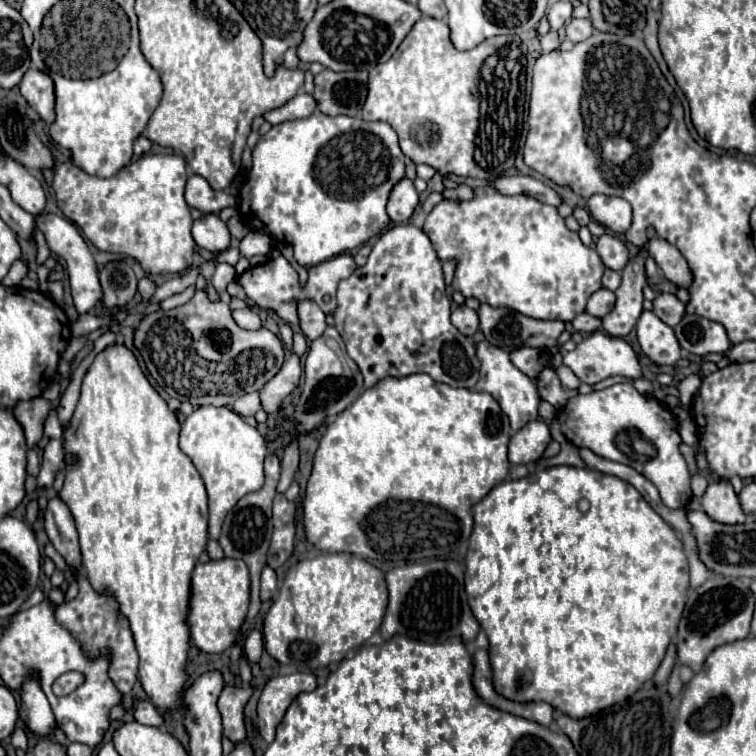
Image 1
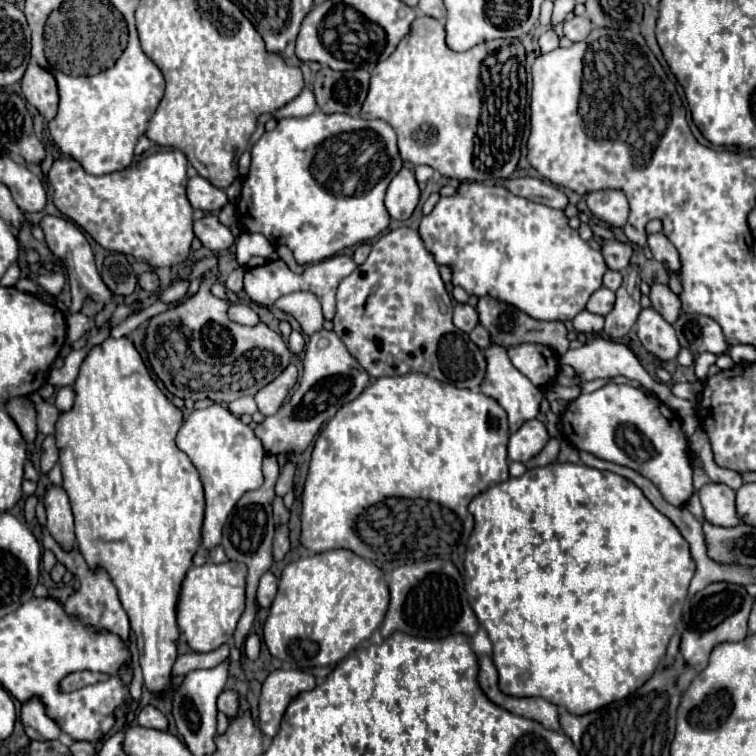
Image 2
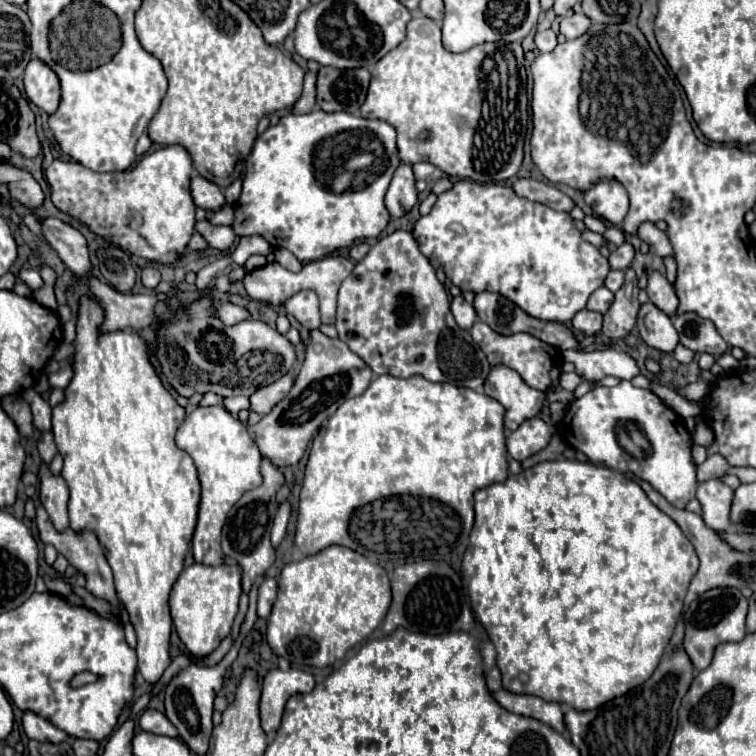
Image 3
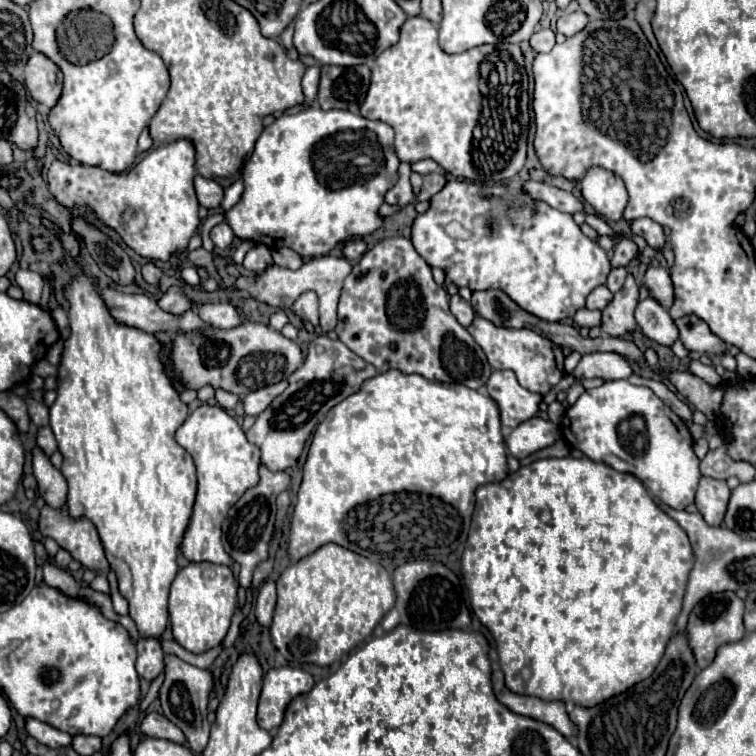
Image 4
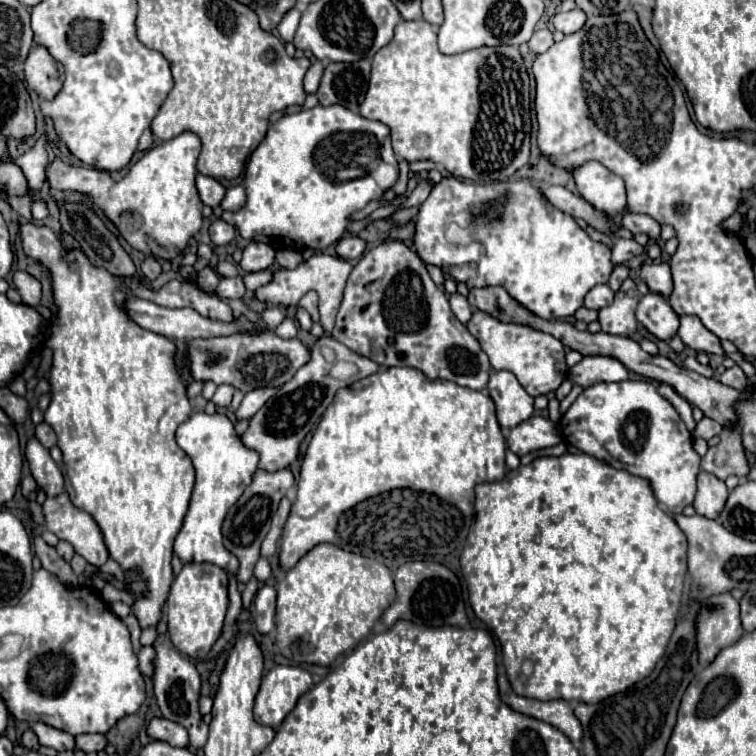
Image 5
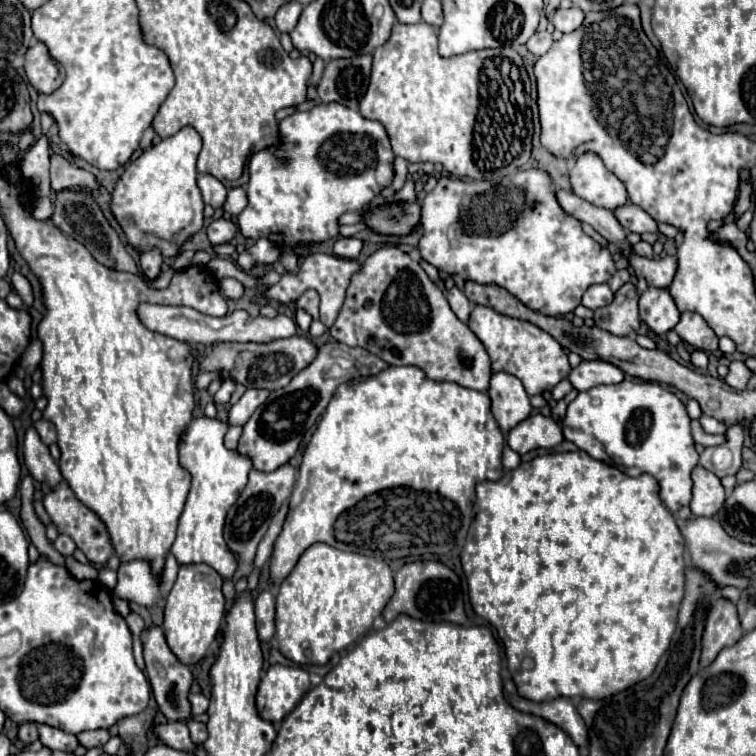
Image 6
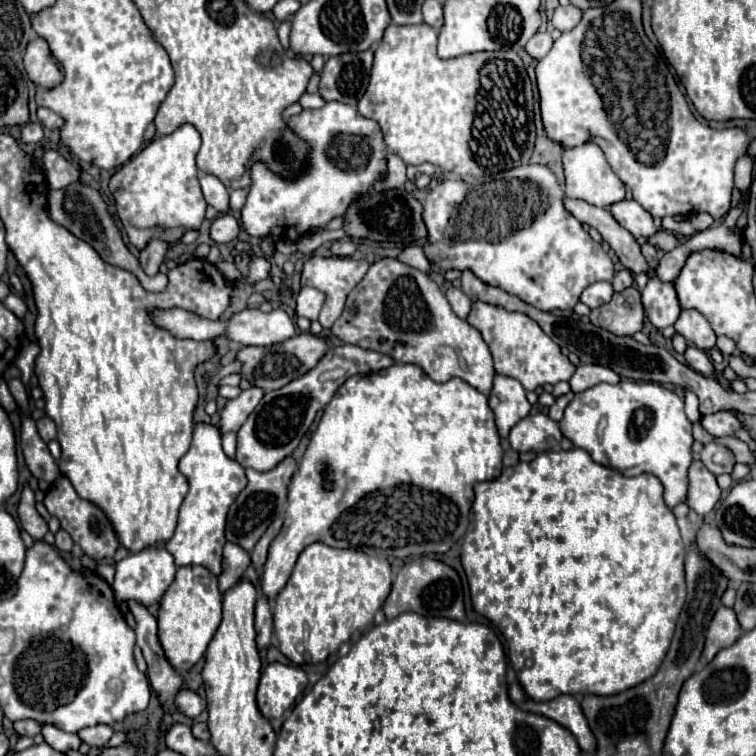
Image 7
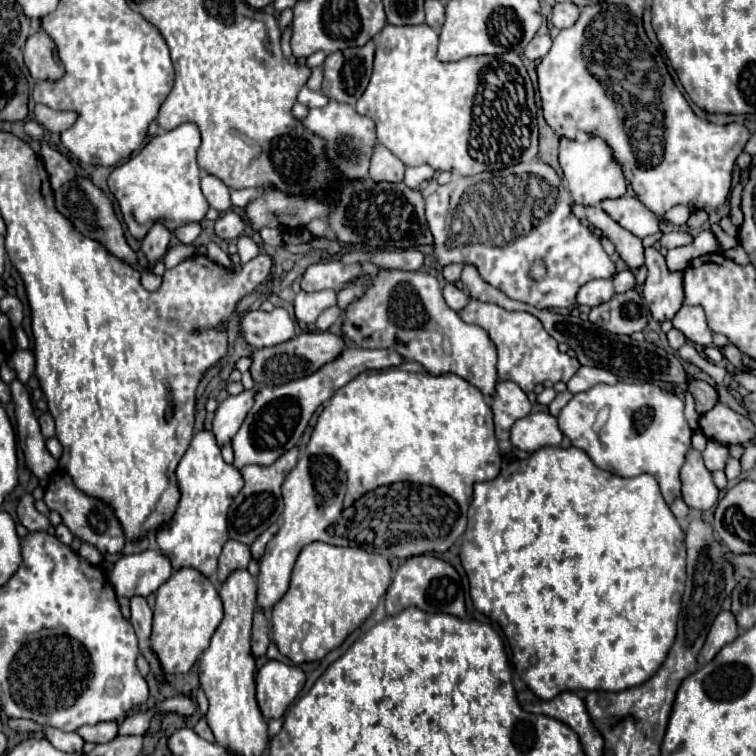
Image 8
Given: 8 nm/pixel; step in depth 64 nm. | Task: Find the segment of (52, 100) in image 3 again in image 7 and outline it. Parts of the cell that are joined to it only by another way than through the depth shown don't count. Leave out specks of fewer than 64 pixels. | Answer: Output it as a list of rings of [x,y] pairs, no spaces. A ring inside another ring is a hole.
[[[36,38],[28,44],[24,54],[24,68],[28,78],[40,88],[54,88],[64,78],[60,66],[56,64],[56,58],[52,56],[46,40],[42,38]]]

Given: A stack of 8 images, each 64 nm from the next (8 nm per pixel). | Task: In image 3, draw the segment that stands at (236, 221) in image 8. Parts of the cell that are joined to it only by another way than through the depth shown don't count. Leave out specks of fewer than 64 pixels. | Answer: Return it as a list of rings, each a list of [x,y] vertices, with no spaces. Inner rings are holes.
[[[208,218],[196,222],[196,232],[208,242],[210,248],[220,250],[220,252],[228,250],[234,244],[234,238],[236,238],[236,234],[230,226],[214,226]]]

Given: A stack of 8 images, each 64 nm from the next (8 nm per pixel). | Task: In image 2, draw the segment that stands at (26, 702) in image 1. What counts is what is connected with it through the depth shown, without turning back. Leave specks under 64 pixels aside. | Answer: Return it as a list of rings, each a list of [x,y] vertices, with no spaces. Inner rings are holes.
[[[32,696],[28,702],[22,704],[20,720],[24,724],[26,734],[32,740],[56,740],[62,732],[58,724],[48,716],[46,706],[40,700],[40,696]]]

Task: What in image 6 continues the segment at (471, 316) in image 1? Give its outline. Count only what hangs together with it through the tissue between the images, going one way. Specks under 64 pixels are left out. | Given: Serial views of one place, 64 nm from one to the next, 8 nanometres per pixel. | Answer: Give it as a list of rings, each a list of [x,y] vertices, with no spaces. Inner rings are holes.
[[[454,286],[452,290],[448,290],[448,302],[450,302],[452,312],[454,312],[462,322],[468,322],[470,312],[472,312],[472,304],[468,302],[468,298],[466,298],[456,286]]]

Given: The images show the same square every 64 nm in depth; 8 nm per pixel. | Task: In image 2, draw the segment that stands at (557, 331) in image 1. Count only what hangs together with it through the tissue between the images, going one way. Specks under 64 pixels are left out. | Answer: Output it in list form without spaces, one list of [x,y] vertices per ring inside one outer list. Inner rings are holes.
[[[488,296],[480,298],[476,310],[480,314],[480,324],[490,334],[492,344],[498,344],[502,348],[512,348],[512,346],[518,346],[518,344],[524,344],[524,342],[534,342],[534,344],[542,342],[544,346],[550,346],[550,348],[558,350],[560,356],[568,350],[566,326],[562,322],[542,322],[542,320],[534,320],[528,314],[520,312],[518,308],[514,308],[510,304],[504,304],[504,302],[498,302],[498,300],[492,300]]]

